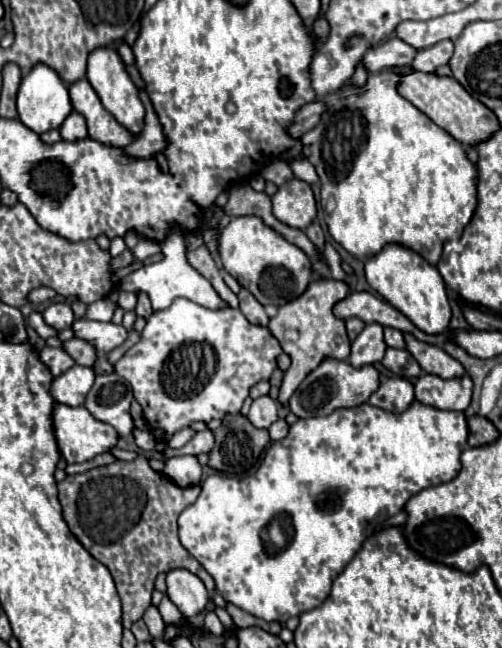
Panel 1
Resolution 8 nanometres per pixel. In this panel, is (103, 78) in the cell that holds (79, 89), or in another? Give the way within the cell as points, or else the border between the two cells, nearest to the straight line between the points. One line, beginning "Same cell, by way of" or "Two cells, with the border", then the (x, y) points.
Two cells, with the border (86, 78), (97, 92), (105, 109), (123, 127), (126, 127), (131, 133), (138, 136)

